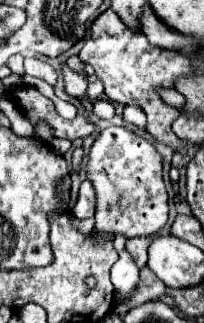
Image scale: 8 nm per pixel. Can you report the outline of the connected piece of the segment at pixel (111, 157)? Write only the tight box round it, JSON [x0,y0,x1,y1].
[87,125,169,237]

